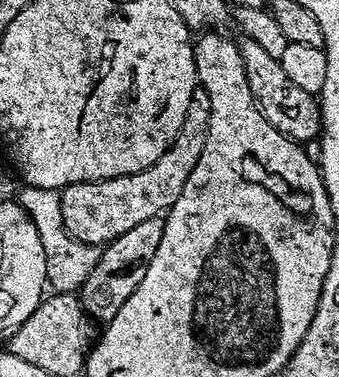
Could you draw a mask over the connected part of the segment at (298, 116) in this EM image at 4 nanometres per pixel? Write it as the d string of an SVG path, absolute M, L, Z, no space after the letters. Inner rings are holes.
M241 37L238 45L246 70L246 84L250 86L250 92L264 119L294 142L308 144L311 138L313 141L320 133L320 104L317 95L304 91L299 84L293 84L290 76L286 76L280 60L269 56L254 40Z

